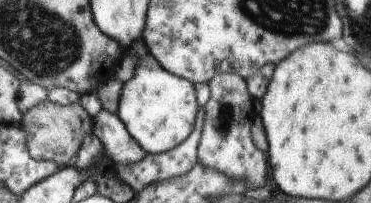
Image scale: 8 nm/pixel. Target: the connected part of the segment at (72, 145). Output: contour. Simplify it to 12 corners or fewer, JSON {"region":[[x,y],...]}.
{"region":[[78,103],[34,104],[17,131],[27,154],[72,163],[92,118]]}

